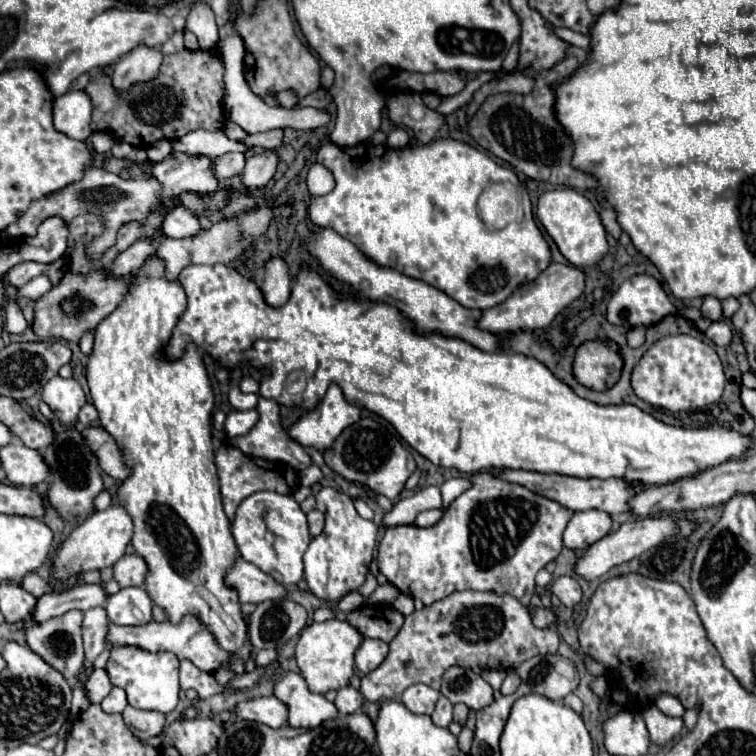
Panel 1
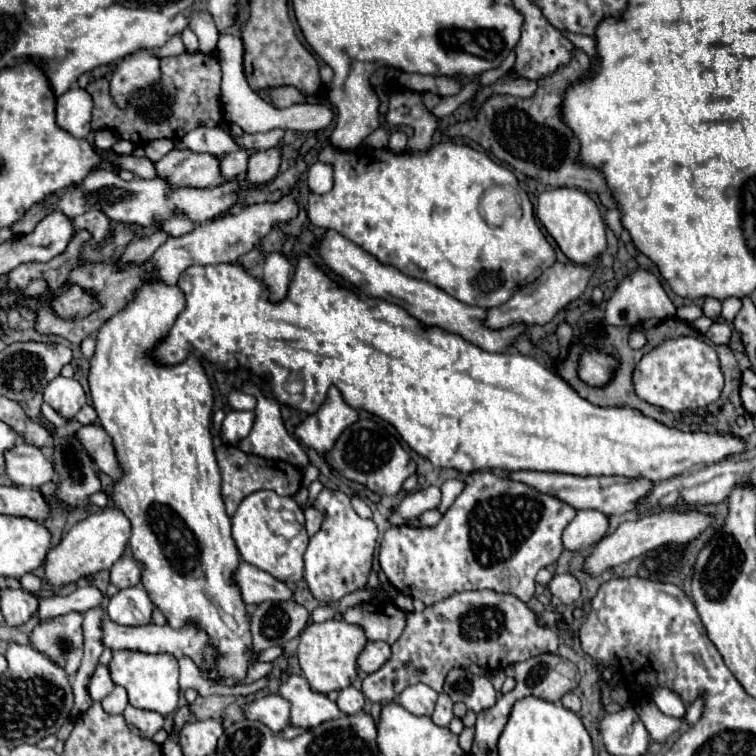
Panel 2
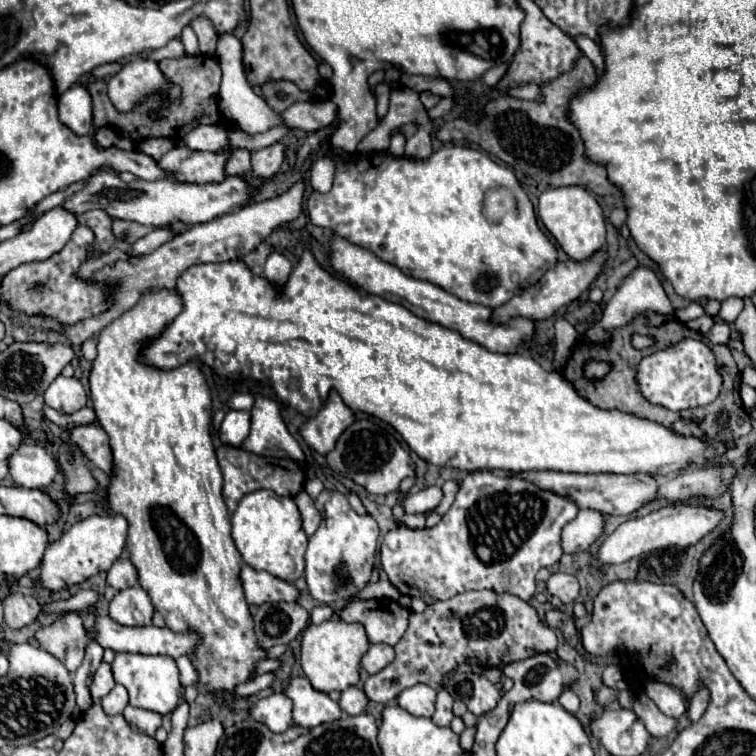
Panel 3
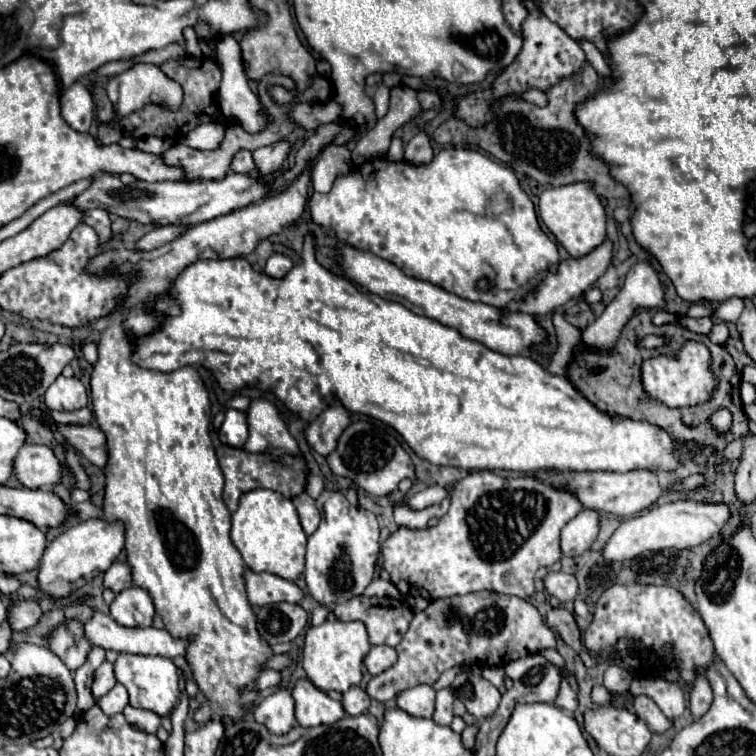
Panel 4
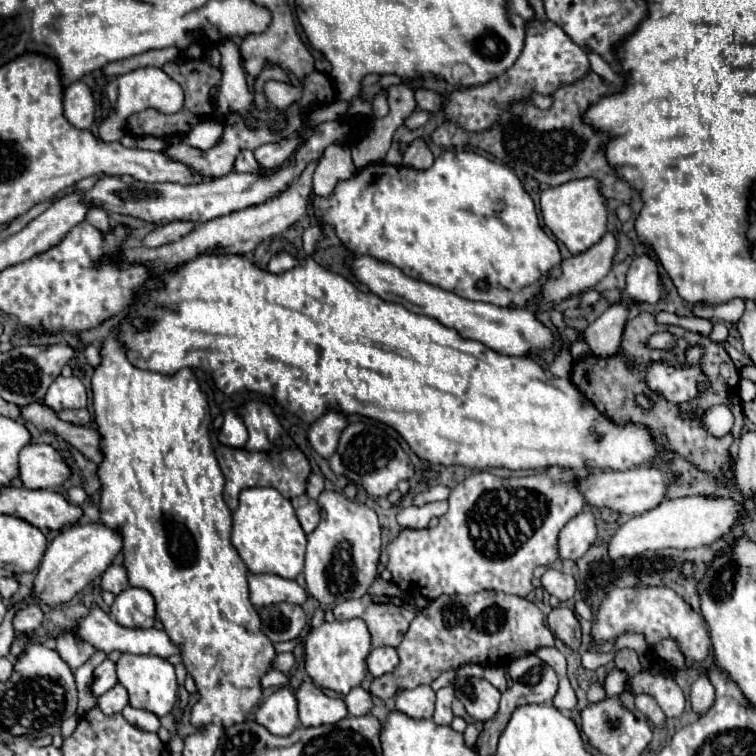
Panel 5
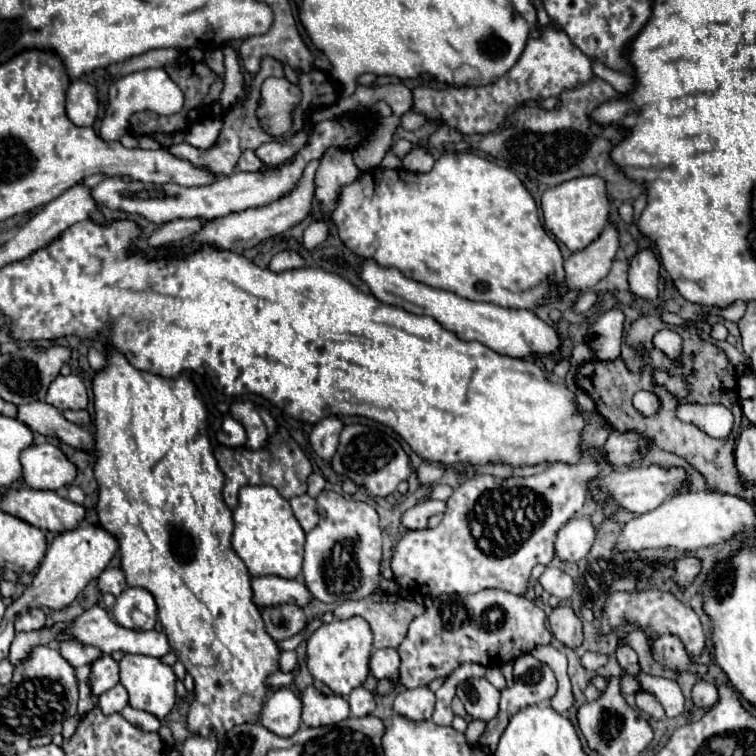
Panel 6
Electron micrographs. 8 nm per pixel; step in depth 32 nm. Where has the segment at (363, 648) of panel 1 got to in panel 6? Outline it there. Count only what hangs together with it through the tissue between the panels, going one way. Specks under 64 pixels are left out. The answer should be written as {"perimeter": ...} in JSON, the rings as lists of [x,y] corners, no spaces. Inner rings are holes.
{"perimeter":[[[394,648],[374,650],[374,654],[370,656],[370,672],[378,680],[382,680],[384,676],[388,676],[390,680],[396,680],[398,668],[400,668],[400,656]]]}

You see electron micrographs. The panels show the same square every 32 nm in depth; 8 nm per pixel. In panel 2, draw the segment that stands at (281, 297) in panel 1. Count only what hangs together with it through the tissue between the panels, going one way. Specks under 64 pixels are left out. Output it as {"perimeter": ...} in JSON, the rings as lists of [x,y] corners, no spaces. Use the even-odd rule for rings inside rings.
{"perimeter":[[[270,254],[264,264],[264,286],[270,302],[282,302],[290,284],[290,262],[282,254]]]}

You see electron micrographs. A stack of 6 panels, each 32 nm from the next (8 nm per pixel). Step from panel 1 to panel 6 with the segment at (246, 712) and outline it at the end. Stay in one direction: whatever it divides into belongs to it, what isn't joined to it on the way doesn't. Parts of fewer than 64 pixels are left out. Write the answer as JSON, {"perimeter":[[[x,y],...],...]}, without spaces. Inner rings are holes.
{"perimeter":[[[280,688],[266,698],[260,724],[278,736],[292,736],[300,728],[300,698],[290,688]]]}

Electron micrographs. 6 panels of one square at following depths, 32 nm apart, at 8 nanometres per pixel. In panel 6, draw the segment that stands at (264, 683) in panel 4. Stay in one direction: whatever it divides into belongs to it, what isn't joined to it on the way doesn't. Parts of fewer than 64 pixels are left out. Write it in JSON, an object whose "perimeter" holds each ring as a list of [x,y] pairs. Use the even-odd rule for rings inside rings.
{"perimeter":[[[296,667],[289,673],[283,673],[282,671],[277,671],[274,674],[270,675],[266,679],[266,685],[268,687],[280,688],[283,686],[289,686],[292,684],[293,679],[299,672],[299,667]]]}

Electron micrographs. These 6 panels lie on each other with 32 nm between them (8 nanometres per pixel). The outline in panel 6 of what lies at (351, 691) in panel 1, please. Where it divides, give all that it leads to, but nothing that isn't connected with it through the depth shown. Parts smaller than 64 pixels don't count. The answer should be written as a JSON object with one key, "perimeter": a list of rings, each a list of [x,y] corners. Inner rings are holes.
{"perimeter":[[[362,686],[354,688],[354,690],[348,694],[346,700],[348,700],[348,704],[350,704],[352,716],[368,716],[368,714],[372,714],[372,710],[376,708],[374,694],[368,692],[368,690],[362,688]]]}

